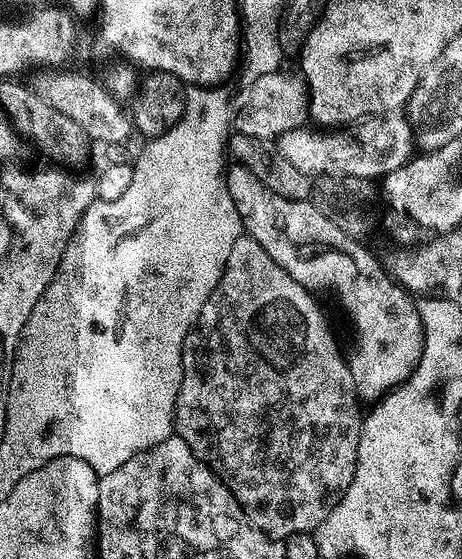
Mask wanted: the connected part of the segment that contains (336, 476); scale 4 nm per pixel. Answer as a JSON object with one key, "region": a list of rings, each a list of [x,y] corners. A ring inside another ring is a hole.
{"region":[[[240,234],[240,237],[235,240],[236,237],[229,243],[228,255],[224,258],[220,279],[217,280],[216,287],[208,293],[208,300],[200,310],[198,332],[200,328],[200,336],[204,339],[204,353],[201,354],[196,369],[189,376],[187,373],[181,379],[180,390],[174,397],[174,432],[179,439],[186,442],[188,449],[199,458],[201,464],[206,465],[213,476],[228,489],[229,496],[243,509],[251,523],[267,536],[287,538],[299,532],[312,532],[319,528],[321,522],[332,513],[340,497],[352,484],[356,473],[362,416],[361,413],[356,413],[355,406],[348,401],[349,389],[342,375],[346,368],[345,361],[341,357],[340,360],[336,357],[336,348],[332,345],[328,324],[324,321],[319,306],[312,301],[315,299],[308,289],[294,282],[294,278],[290,278],[290,274],[286,274],[286,270],[282,270],[282,266],[278,266],[274,258],[266,254],[266,250],[262,250],[262,246],[258,246],[255,238]]]}

